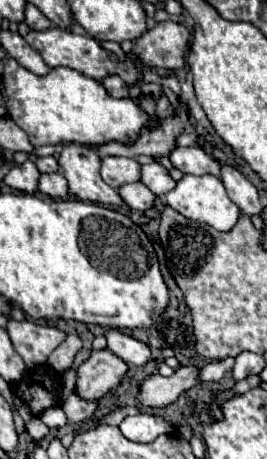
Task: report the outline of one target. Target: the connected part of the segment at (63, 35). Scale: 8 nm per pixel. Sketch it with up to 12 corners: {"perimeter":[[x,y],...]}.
{"perimeter":[[61,28],[31,30],[25,42],[49,68],[137,84],[133,60],[117,62],[95,38]]}

